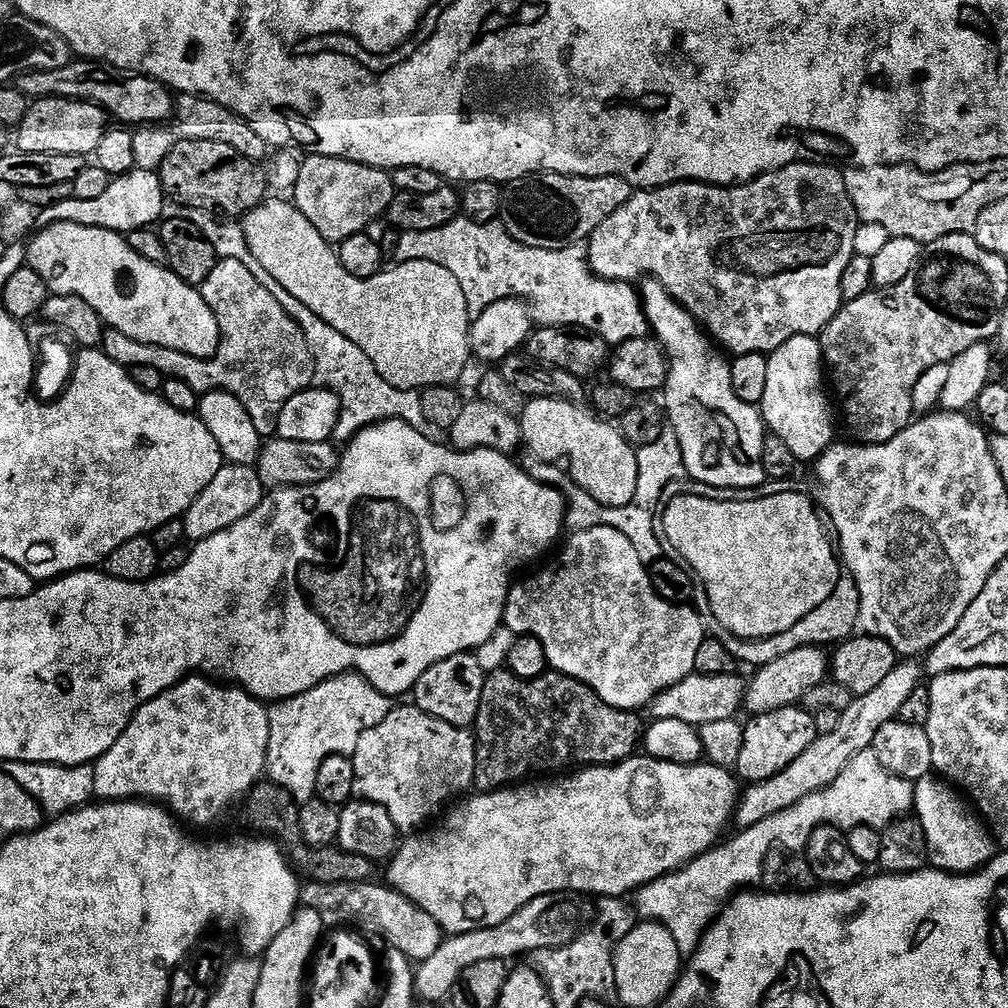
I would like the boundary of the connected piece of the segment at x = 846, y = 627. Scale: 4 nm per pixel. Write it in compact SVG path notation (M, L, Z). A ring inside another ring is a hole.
M844 570L841 571L838 578L838 586L834 586L834 594L830 594L830 598L826 598L826 602L822 602L822 606L818 606L818 610L806 614L806 618L802 618L802 622L798 622L798 626L777 636L771 636L768 640L741 640L740 637L733 636L732 633L726 631L721 631L718 638L722 642L722 646L726 646L726 650L730 650L730 654L736 657L737 661L744 663L745 660L748 664L763 666L782 658L782 654L790 654L799 648L824 648L829 646L828 644L839 646L844 641L852 639L859 624L860 595L858 586L851 574Z

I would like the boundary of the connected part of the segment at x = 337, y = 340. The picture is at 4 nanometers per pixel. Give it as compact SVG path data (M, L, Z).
M184 208L182 215L187 220L194 221L202 232L206 234L219 259L236 260L246 265L247 269L258 279L258 282L270 290L274 298L278 299L282 308L304 331L304 337L310 346L310 354L314 362L313 385L317 389L332 391L341 402L340 420L337 422L334 435L336 440L340 439L341 442L353 440L355 436L359 435L361 429L387 420L399 419L411 427L417 427L422 422L420 392L417 389L402 389L390 386L378 374L378 370L374 370L370 358L366 358L366 354L362 354L362 350L358 346L354 346L354 342L350 342L350 338L340 336L338 330L334 330L334 326L330 326L325 320L318 318L318 314L314 314L314 310L302 305L302 302L294 299L288 291L282 290L270 278L270 274L267 274L266 270L262 269L262 264L250 254L249 244L244 236L244 229L239 223L233 223L228 218L222 222L214 218L213 213L199 208Z

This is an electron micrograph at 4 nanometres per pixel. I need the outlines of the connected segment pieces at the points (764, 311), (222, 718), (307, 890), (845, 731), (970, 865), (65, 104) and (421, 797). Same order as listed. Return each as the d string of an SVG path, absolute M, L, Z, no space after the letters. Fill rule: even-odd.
M797 162L788 164L785 168L775 168L772 172L765 172L763 176L757 176L755 180L749 180L746 184L725 186L706 184L703 180L677 180L666 183L661 188L633 191L626 206L614 210L614 214L610 214L610 218L606 218L606 222L602 222L602 226L598 226L598 230L594 230L586 241L586 259L592 275L601 280L619 282L636 282L636 279L639 281L641 278L658 281L676 299L676 303L692 315L697 325L725 353L732 352L733 357L755 352L771 354L786 342L790 342L790 338L819 337L824 327L837 316L842 307L842 274L846 274L846 266L850 266L853 256L856 255L854 234L858 234L862 221L846 190L844 172L831 168L828 164L804 163Z
M200 674L185 676L176 687L168 692L163 692L158 698L154 698L150 702L146 702L140 707L132 720L126 726L126 730L118 738L118 742L114 742L114 746L110 746L110 750L106 750L106 754L102 754L100 759L94 764L94 790L96 791L95 799L100 802L111 802L113 800L141 800L144 802L155 802L168 809L173 816L181 821L189 820L192 824L204 828L207 824L216 824L228 812L231 804L236 804L245 799L248 793L261 783L262 777L265 775L268 763L266 762L266 750L270 742L270 722L268 721L268 708L255 696L245 692L239 686L225 686L223 683L217 682L212 678L205 678Z
M305 883L302 888L303 907L314 910L326 926L349 924L361 928L361 933L384 940L394 946L409 962L419 962L431 958L442 946L446 938L443 928L426 914L413 900L387 883L367 884L313 884Z
M897 663L896 668L890 670L889 676L876 689L870 690L870 694L853 699L851 706L845 712L840 713L840 721L835 732L825 737L817 736L810 746L810 750L806 750L806 754L802 754L786 770L782 770L782 774L776 774L774 778L761 784L747 785L738 796L734 813L735 827L743 830L750 826L758 826L758 822L762 822L766 818L774 818L774 814L802 802L802 798L806 798L818 790L830 786L830 782L834 782L834 778L838 778L838 774L842 774L842 770L846 770L846 766L851 760L858 758L858 754L869 751L874 742L874 734L878 734L878 730L882 730L882 726L886 726L886 722L897 719L906 698L910 698L910 694L914 694L917 688L921 687L920 672L922 676L922 668L921 665L919 668L916 664L919 663Z
M924 776L915 781L914 787L914 816L924 831L928 847L928 864L935 871L971 874L986 867L998 855L998 845L985 821L973 811L969 801L951 783L940 778Z
M64 95L41 96L29 103L26 118L22 118L18 125L19 147L38 152L95 153L98 141L110 126L108 109L103 108L101 104L95 104L92 100Z
M415 706L393 707L391 714L382 718L378 726L366 730L366 734L358 738L358 746L352 752L351 758L354 762L356 796L382 806L382 810L386 810L386 814L394 818L396 829L404 834L412 834L423 829L427 825L424 823L431 816L441 815L440 807L451 796L463 797L476 782L475 735L471 731L450 726Z

